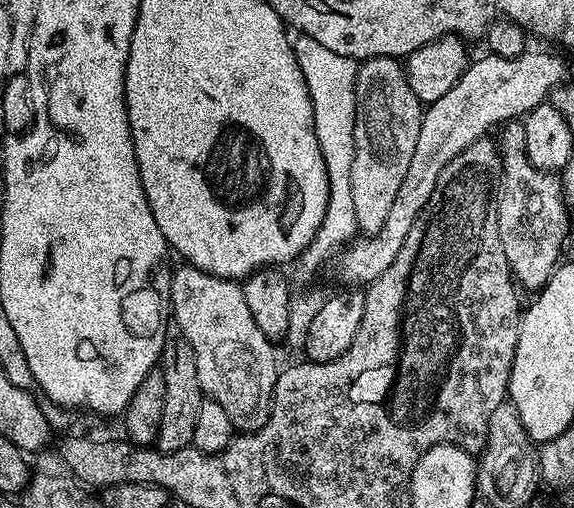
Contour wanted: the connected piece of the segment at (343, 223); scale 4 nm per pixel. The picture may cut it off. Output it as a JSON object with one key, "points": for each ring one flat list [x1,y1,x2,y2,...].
{"points":[[302,34,294,37,293,47,297,66,301,66,301,74,305,74,305,86,309,86,317,146,321,146,321,158,325,158,329,178,329,206,325,210,325,218,301,257,304,270,315,272,326,260,334,261,357,232,349,170,353,166,355,83,360,65,353,58,345,58,345,54,333,54,333,50,321,46,321,42]]}

